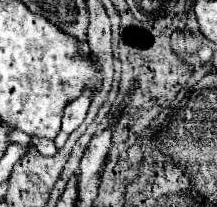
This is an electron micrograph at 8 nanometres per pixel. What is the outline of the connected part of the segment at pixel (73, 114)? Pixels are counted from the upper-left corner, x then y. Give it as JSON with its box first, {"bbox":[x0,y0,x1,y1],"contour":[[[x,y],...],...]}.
{"bbox":[55,88,91,150],"contour":[[[83,88],[83,96],[77,96],[77,100],[71,100],[69,104],[65,104],[63,124],[61,124],[59,134],[55,136],[55,144],[57,144],[59,150],[65,144],[69,132],[73,132],[83,122],[85,114],[87,114],[87,108],[89,108],[89,102],[91,102],[91,90]]]}

